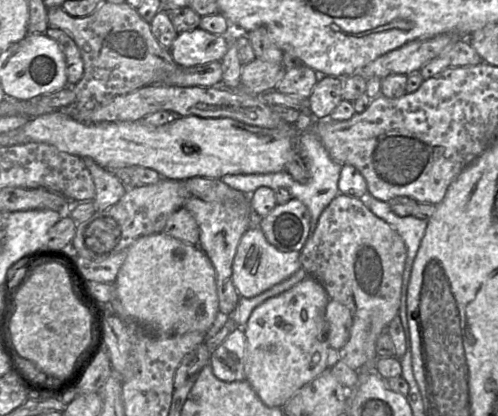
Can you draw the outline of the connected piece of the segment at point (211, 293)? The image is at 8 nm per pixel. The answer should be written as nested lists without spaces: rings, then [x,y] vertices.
[[[163,232],[135,240],[126,250],[125,262],[114,282],[114,297],[125,312],[124,319],[135,320],[156,336],[173,336],[186,332],[206,333],[219,311],[216,272],[207,255],[198,245],[190,245]]]

